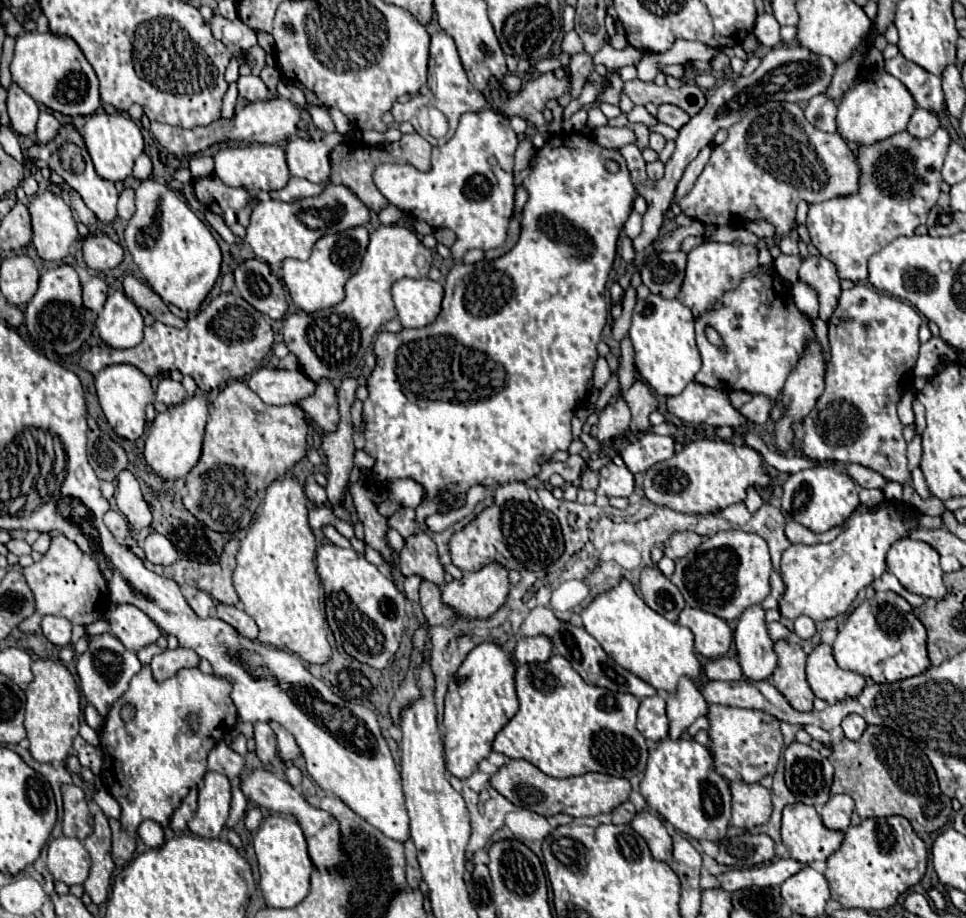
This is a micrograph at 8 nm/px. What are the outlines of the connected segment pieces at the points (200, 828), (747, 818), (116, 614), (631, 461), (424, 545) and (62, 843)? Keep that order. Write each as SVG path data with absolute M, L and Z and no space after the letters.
M208 771L204 777L204 785L200 787L198 793L198 811L194 819L188 823L190 831L204 839L220 837L224 823L230 815L230 801L232 801L230 779L222 773Z
M730 783L732 791L732 825L742 829L754 829L764 825L772 813L770 791L760 783Z
M118 605L106 613L110 631L130 651L140 651L160 637L158 625L134 605Z
M644 435L638 443L628 445L620 457L632 473L644 473L658 461L674 455L674 439L662 435Z
M412 535L404 539L406 545L400 553L400 571L402 575L418 575L424 581L430 581L438 587L444 585L444 567L438 557L436 543L424 535Z
M56 837L48 845L48 871L56 881L66 885L82 885L90 871L90 857L78 839Z

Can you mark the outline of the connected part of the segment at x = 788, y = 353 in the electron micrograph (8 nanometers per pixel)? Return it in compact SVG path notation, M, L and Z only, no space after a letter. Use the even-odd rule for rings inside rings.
M758 267L754 277L746 277L734 293L726 293L720 309L708 311L696 319L696 343L702 357L702 369L696 381L722 391L742 389L778 397L792 365L804 351L806 339L814 337L812 323L794 307L792 293L774 269ZM704 325L714 327L724 339L724 351L704 337Z

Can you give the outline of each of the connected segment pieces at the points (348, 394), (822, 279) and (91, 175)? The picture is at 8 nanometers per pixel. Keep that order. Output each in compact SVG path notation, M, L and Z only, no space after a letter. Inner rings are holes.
M344 377L338 389L340 401L340 425L336 433L322 435L322 449L328 457L328 485L326 493L332 505L342 505L344 493L348 491L348 475L352 471L354 443L352 443L352 419L350 419L350 403L354 399L358 383L354 377Z
M808 257L800 267L800 281L816 291L820 303L820 319L828 321L840 297L840 277L826 257Z
M78 137L78 141L80 141L82 157L84 157L84 161L86 161L86 167L84 167L82 173L68 173L68 171L64 171L64 169L60 167L60 161L58 161L58 155L56 155L58 147L52 149L52 147L48 145L48 149L44 149L44 155L48 153L48 157L44 157L44 159L50 161L50 169L52 169L52 171L56 171L60 177L64 177L66 183L80 193L80 197L84 199L86 207L88 207L90 211L94 211L94 215L96 215L102 223L112 223L112 221L118 217L118 213L116 213L118 191L116 191L116 187L114 187L112 181L102 179L102 177L96 173L94 163L92 163L87 148L84 147L84 143L82 143L80 137Z

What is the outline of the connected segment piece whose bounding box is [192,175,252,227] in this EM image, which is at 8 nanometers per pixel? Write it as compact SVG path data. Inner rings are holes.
M206 175L192 181L196 199L208 211L220 215L230 227L238 221L238 213L250 203L250 193L242 187L228 187L216 175Z

